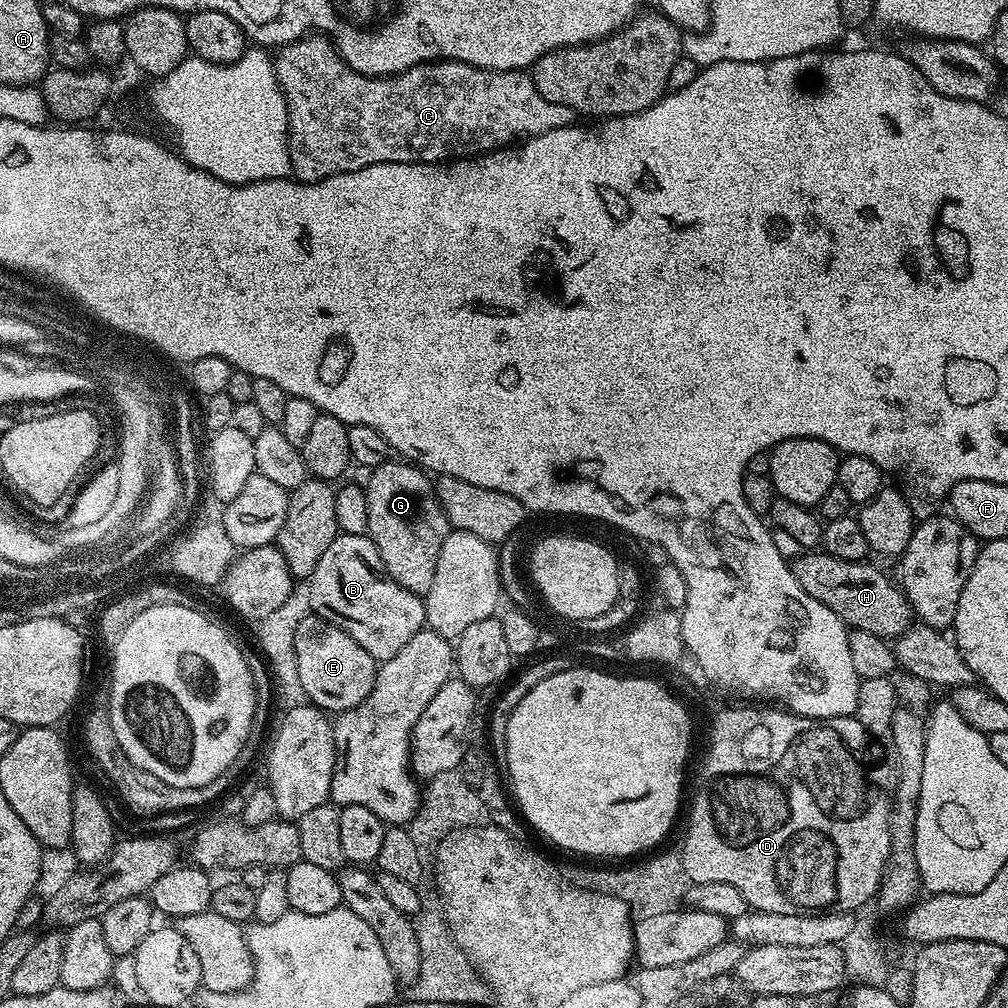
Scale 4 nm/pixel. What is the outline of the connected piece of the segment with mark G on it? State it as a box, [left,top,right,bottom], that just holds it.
[364,458,450,598]

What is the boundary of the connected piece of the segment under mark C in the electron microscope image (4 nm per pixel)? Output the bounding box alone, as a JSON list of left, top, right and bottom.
[274,34,578,184]

